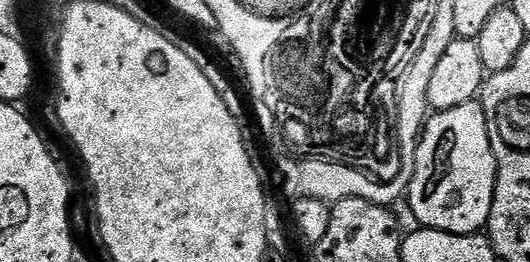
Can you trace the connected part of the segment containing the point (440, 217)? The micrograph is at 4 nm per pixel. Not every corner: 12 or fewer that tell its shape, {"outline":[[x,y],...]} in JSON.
{"outline":[[480,100],[434,112],[409,209],[427,229],[481,233],[497,160]]}

